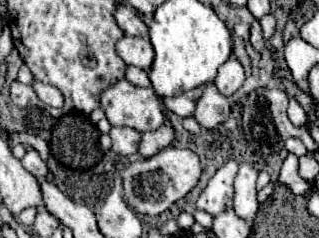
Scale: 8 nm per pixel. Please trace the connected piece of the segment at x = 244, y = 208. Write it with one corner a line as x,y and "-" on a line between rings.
241,163
239,173
235,177
235,203
233,203
233,209
245,221
253,221
255,213
257,213
257,207
259,207
255,181
257,181
257,171
251,165

